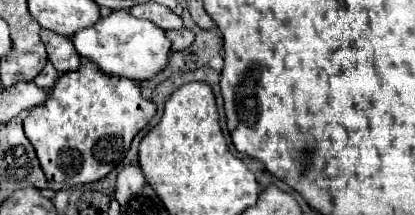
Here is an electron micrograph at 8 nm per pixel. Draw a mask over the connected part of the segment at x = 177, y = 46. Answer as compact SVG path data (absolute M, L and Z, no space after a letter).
M182 27L180 31L166 31L166 37L172 41L172 53L186 49L194 41L194 33L188 31L186 27Z

